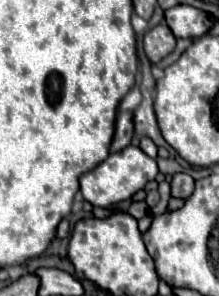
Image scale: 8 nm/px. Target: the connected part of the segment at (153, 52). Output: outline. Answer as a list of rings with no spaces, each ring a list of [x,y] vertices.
[[[160,22],[144,36],[144,52],[152,64],[158,64],[164,56],[168,56],[176,46],[176,38],[166,26],[166,22]]]

